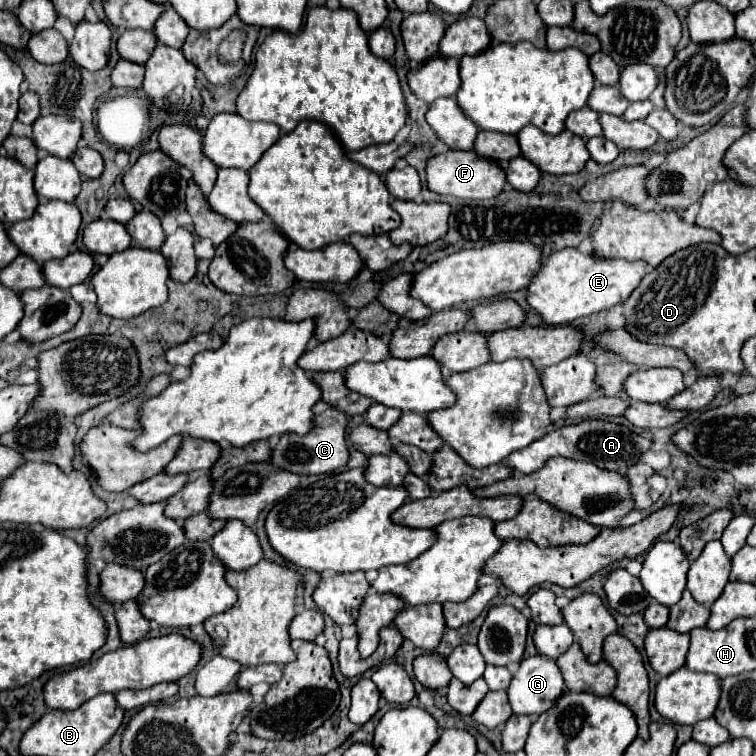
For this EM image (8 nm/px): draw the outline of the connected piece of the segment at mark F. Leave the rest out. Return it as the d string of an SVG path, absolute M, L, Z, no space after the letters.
M447 151L427 161L427 187L439 195L453 195L459 199L493 199L505 187L505 171L491 159L479 157L473 151Z

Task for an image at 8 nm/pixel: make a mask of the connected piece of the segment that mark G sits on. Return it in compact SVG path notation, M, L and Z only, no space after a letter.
M533 655L519 663L519 671L507 693L515 713L537 717L547 711L565 689L565 681L555 661L543 655Z

